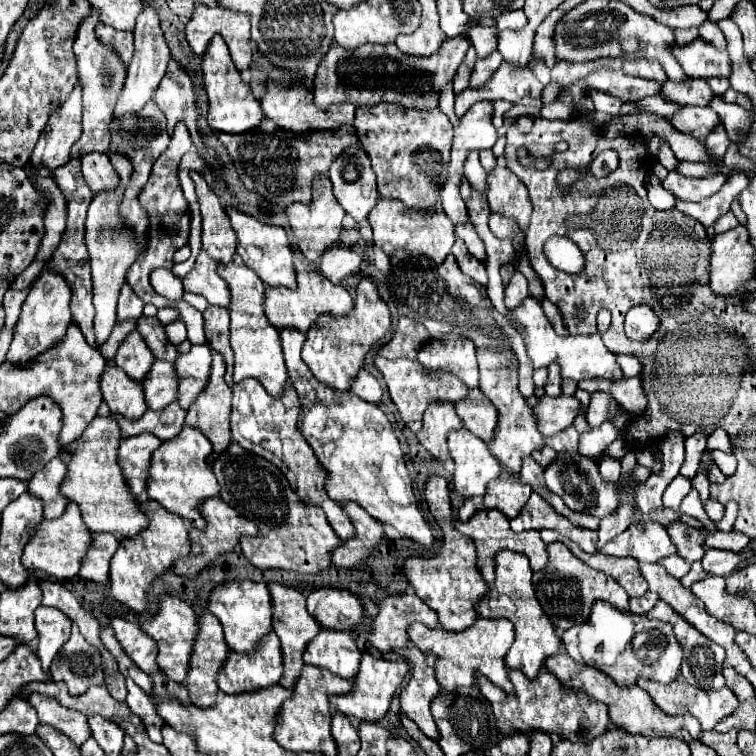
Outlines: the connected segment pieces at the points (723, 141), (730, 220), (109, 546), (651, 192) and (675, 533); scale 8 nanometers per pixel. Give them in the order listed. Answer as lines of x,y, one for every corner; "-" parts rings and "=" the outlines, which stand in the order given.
720,122
713,131
705,139
704,144
708,146
708,150
716,156
714,160
718,160
720,156
724,156
724,152
727,152
729,147
729,139
724,125
=
726,212
724,216
720,216
720,218
716,220
714,230
716,230
716,234
720,234
720,232
732,230
732,228
736,228
736,226
738,226
738,220
734,218
734,214
732,214
732,212
=
92,534
92,546
88,548
84,562
80,564
80,576
84,580
92,580
104,584
108,580
110,558
120,546
114,534
=
654,172
648,174
646,180
646,188
648,188
648,200
656,210
670,210
676,204
676,198
672,194
668,194
668,190
664,190
662,182
656,178
=
678,520
668,528
668,536
672,542
676,542
680,558
684,558
688,564
704,556
704,536
696,528
688,528

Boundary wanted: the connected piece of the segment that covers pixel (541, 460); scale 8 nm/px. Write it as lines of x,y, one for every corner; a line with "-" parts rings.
544,446
542,450
536,450
536,454
532,454
532,458
534,458
540,466
548,466
548,464
556,458
556,452
554,452
550,446

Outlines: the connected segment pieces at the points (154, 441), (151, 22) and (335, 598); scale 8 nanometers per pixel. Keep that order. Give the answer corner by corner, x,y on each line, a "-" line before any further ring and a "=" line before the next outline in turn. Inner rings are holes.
132,436
132,438
122,438
120,448
118,448
118,464
122,468
124,480
128,482
130,494
138,502
146,502
146,478
148,478
148,466
150,466
150,456
152,452
160,446
162,442
154,436
=
152,2
142,10
140,18
136,18
134,44
136,44
136,50
134,50
134,58
128,66
126,84
124,84
124,88
120,92
120,98
116,102
116,110
114,110
116,116
122,116
126,112
140,112
144,108
144,104
148,100
152,100
152,96
156,92
156,86
160,84
160,80
166,74
166,66
168,66
168,60
170,60
170,50
164,42
164,34
160,30
160,18
158,18
=
332,586
312,588
306,598
306,610
318,620
320,626
352,632
362,620
362,604
348,590
338,590

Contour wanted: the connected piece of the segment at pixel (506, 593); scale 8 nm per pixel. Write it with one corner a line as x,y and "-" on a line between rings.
502,550
494,558
494,570
496,570
494,586
488,590
488,594
484,594
484,598
480,598
480,602
476,604
476,612
482,618
508,618
514,624
516,640
506,652
504,662
508,668
516,668
534,680
542,668
542,660
550,654
560,652
562,642
554,634
552,622
546,618
534,596
532,570
528,558
512,550

